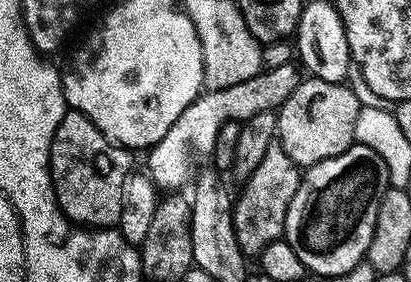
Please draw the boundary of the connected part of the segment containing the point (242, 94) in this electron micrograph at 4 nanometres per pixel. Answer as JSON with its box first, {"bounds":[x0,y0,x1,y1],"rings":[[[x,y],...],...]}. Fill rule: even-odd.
{"bounds":[147,62,302,190],"rings":[[[289,62],[286,65],[265,67],[254,78],[246,78],[246,82],[238,82],[238,86],[226,86],[225,88],[210,88],[201,91],[200,97],[182,114],[178,114],[178,122],[166,130],[166,138],[158,142],[147,153],[147,175],[152,177],[157,189],[172,188],[168,190],[180,190],[184,183],[191,181],[192,163],[196,160],[196,152],[210,154],[214,150],[214,142],[218,142],[218,130],[226,126],[231,120],[245,121],[254,118],[259,112],[270,112],[279,109],[280,105],[290,98],[290,94],[296,89],[302,79],[301,73],[296,73],[297,65]]]}

